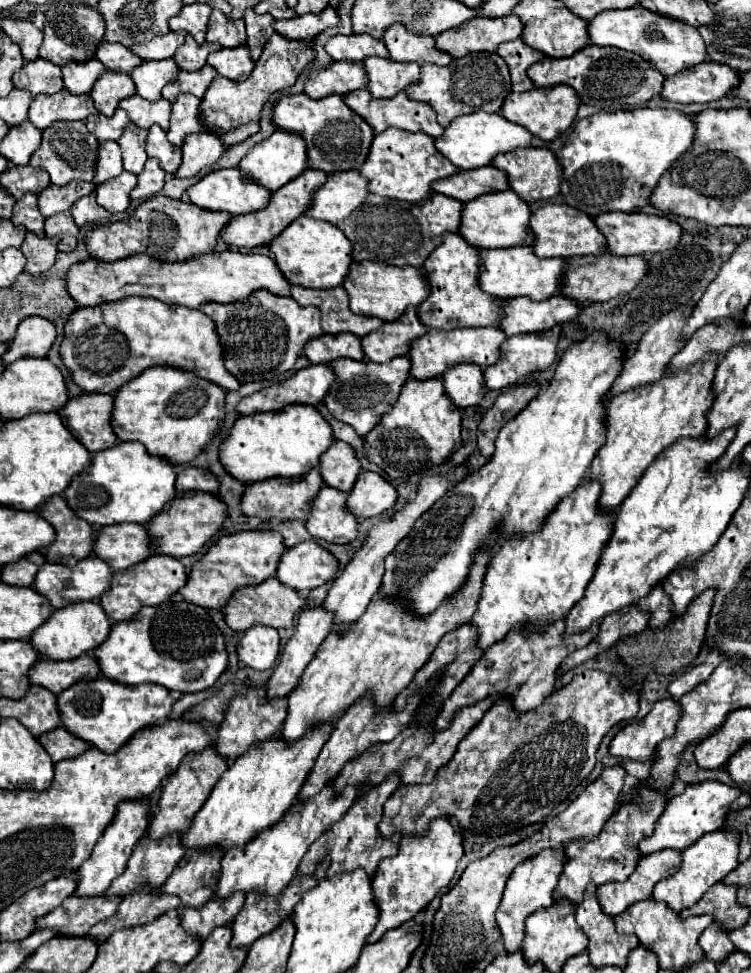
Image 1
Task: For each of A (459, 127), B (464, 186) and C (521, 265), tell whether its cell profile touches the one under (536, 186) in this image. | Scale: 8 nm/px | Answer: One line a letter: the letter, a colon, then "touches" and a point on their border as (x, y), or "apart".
A: touches (508, 151)
B: touches (504, 172)
C: apart

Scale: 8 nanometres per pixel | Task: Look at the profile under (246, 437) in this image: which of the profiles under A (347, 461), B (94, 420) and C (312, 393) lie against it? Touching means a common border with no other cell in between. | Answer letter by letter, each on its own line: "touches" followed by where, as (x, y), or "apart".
A: touches (324, 451)
B: apart
C: touches (278, 410)

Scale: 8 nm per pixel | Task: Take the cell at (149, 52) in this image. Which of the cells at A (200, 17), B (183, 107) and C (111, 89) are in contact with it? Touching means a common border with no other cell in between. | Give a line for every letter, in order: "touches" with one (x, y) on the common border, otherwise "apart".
A: touches (180, 31)
B: apart
C: apart

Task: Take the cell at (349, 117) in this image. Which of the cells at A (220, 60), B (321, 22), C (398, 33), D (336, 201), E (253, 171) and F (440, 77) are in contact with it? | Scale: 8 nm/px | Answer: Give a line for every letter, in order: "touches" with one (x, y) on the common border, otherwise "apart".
A: apart
B: apart
C: apart
D: touches (343, 170)
E: touches (302, 138)
F: apart

